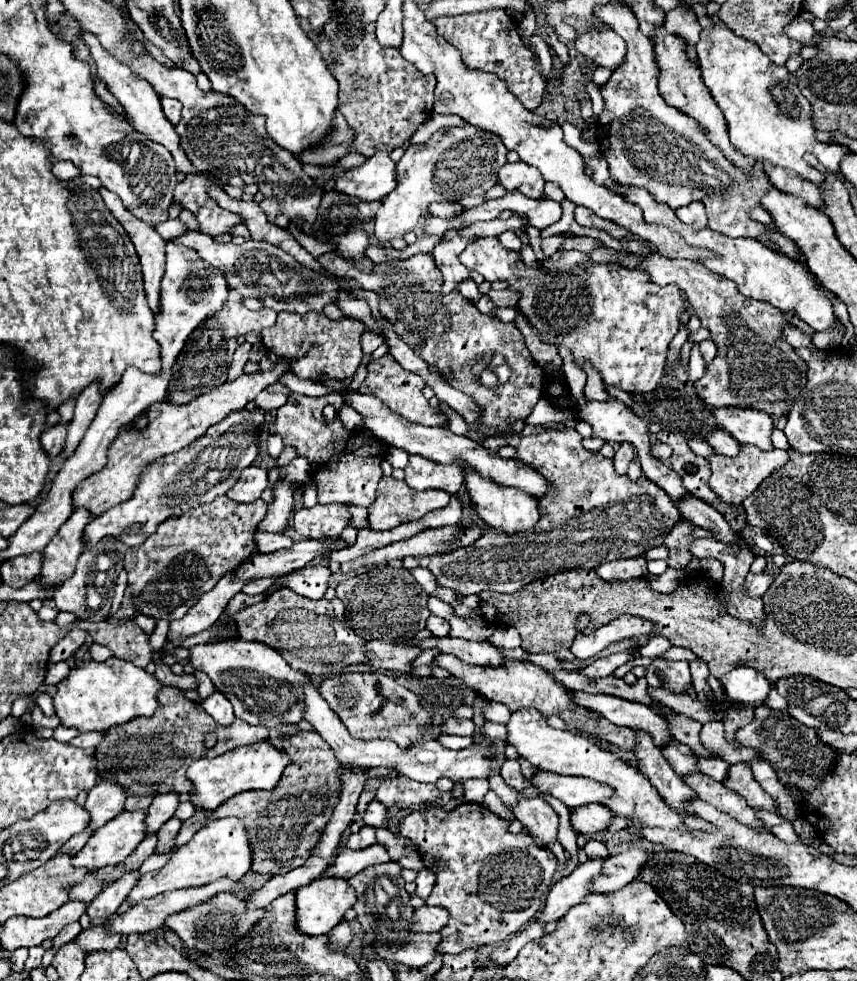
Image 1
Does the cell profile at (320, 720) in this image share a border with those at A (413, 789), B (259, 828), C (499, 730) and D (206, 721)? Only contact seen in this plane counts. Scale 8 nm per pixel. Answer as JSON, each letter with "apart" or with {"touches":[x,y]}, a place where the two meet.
{"A":{"touches":[415,779]},"B":{"touches":[334,754]},"C":{"touches":[495,737]},"D":"apart"}

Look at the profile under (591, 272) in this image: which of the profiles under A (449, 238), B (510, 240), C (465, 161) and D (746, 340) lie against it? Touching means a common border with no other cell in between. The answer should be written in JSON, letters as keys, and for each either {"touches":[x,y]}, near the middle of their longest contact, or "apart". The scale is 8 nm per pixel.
{"A":{"touches":[460,258]},"B":{"touches":[507,247]},"C":"apart","D":{"touches":[657,283]}}

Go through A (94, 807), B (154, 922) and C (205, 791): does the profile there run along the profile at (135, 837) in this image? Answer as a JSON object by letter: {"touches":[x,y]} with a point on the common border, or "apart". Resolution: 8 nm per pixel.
{"A":{"touches":[108,820]},"B":"apart","C":"apart"}

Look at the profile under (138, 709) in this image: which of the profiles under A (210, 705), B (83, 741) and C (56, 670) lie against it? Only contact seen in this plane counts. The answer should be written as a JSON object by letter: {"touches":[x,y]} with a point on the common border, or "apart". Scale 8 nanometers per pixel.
{"A":"apart","B":{"touches":[92,730]},"C":{"touches":[64,677]}}

